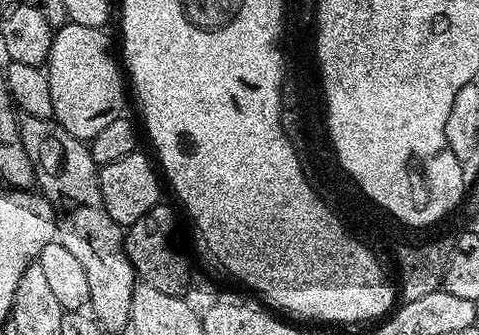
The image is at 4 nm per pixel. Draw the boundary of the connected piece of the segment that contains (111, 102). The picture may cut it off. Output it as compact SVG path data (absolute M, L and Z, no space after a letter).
M68 21L54 33L49 53L47 73L51 84L53 118L63 129L71 132L71 136L82 140L91 140L95 136L99 136L99 131L107 124L111 124L111 120L120 118L126 113L127 82L123 77L122 67L119 62L119 67L117 67L117 62L113 59L112 52L109 51L109 38L105 33L104 29L83 28L83 24Z

